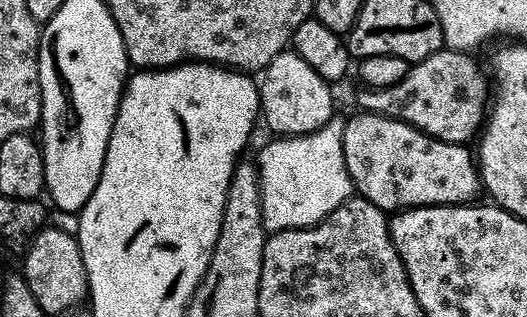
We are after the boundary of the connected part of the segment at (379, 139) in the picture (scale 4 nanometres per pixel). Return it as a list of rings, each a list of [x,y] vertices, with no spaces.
[[[370,111],[356,114],[344,120],[341,140],[343,161],[360,198],[371,201],[381,211],[396,213],[411,207],[469,205],[477,194],[482,194],[475,155],[466,144],[439,141],[402,119]]]

